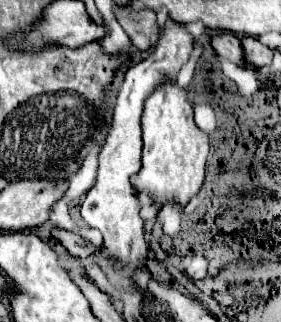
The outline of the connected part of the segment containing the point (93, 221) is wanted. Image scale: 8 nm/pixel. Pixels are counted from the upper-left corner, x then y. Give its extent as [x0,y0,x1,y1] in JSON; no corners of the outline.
[81,18,195,264]

